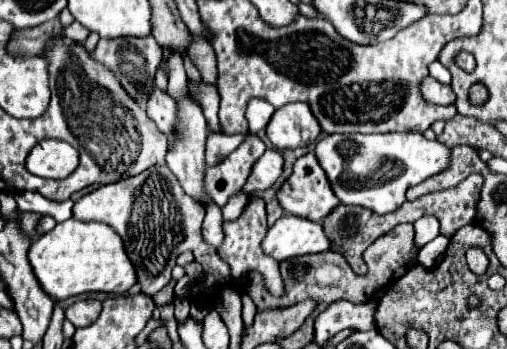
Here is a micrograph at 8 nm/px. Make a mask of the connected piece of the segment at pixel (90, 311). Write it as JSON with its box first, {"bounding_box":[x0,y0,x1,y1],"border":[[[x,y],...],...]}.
{"bounding_box":[65,299,101,329],"border":[[[87,299],[87,301],[77,301],[65,309],[65,317],[79,329],[85,325],[91,325],[101,313],[101,301]]]}

